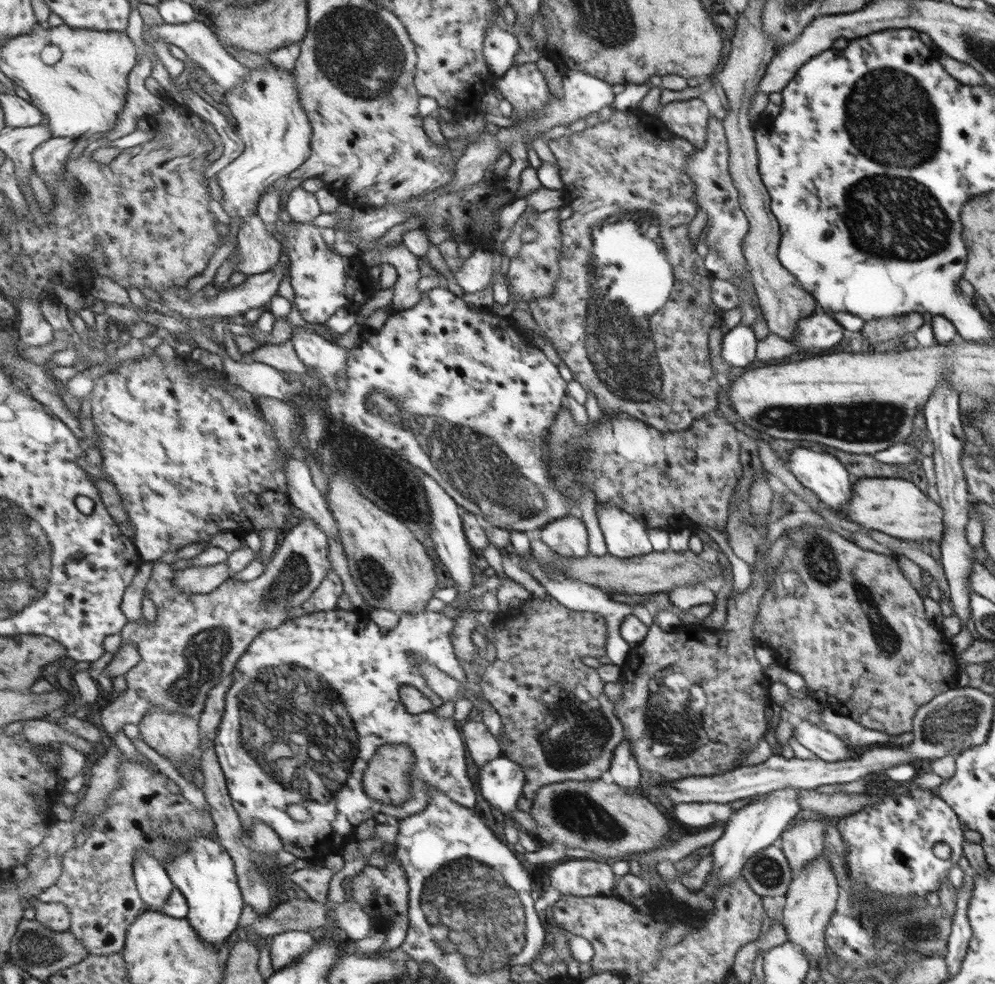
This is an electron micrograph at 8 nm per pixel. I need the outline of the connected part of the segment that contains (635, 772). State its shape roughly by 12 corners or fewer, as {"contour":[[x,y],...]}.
{"contour":[[628,739],[618,745],[610,774],[616,786],[640,789],[641,768]]}

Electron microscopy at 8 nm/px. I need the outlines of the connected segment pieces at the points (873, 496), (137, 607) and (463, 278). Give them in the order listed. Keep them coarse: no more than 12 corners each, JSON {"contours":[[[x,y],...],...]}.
{"contours":[[[858,480],[838,513],[862,528],[927,546],[944,509],[912,482]],[[146,561],[130,586],[122,607],[129,622],[145,616],[147,586],[156,561]],[[475,250],[455,274],[465,293],[488,289],[499,252]]]}

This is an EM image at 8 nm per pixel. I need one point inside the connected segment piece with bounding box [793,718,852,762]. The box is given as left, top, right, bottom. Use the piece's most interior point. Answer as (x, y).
(826, 746)

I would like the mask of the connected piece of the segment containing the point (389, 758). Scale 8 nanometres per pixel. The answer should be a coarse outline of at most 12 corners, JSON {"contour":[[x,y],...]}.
{"contour":[[408,745],[382,746],[365,775],[376,802],[401,806],[411,797]]}

